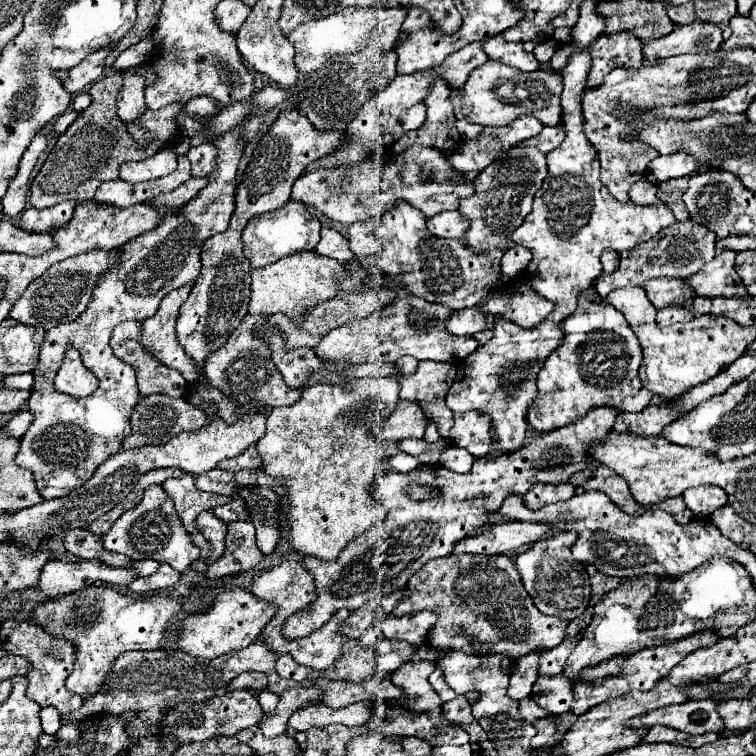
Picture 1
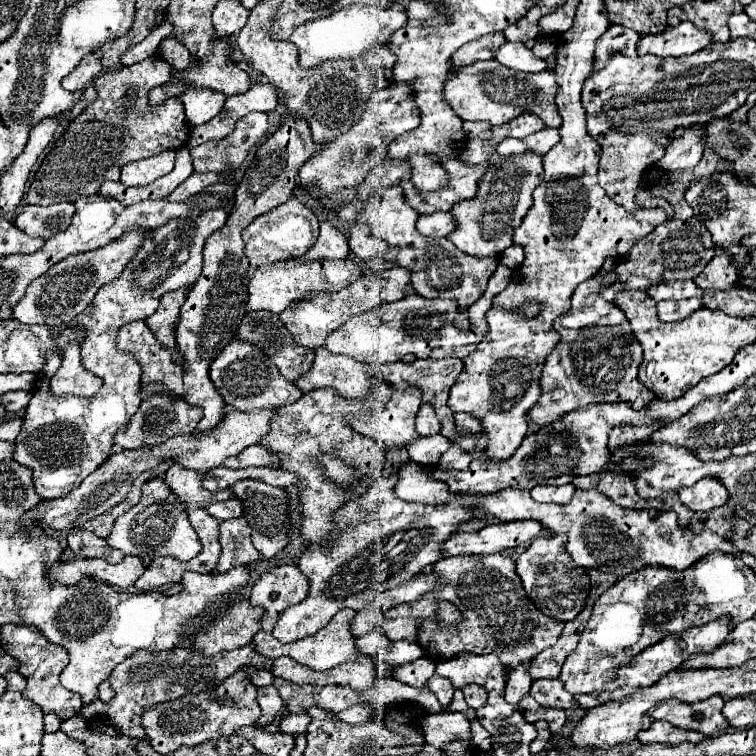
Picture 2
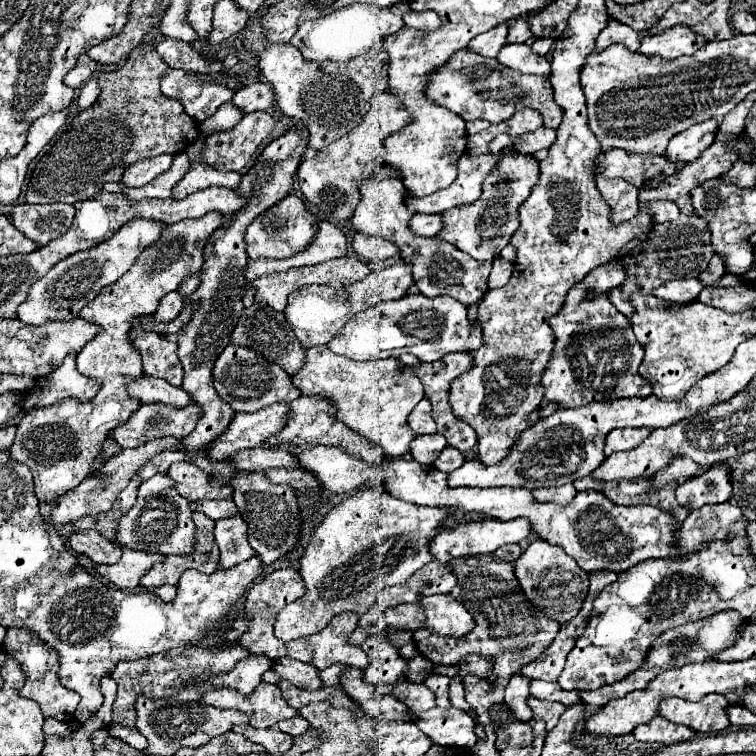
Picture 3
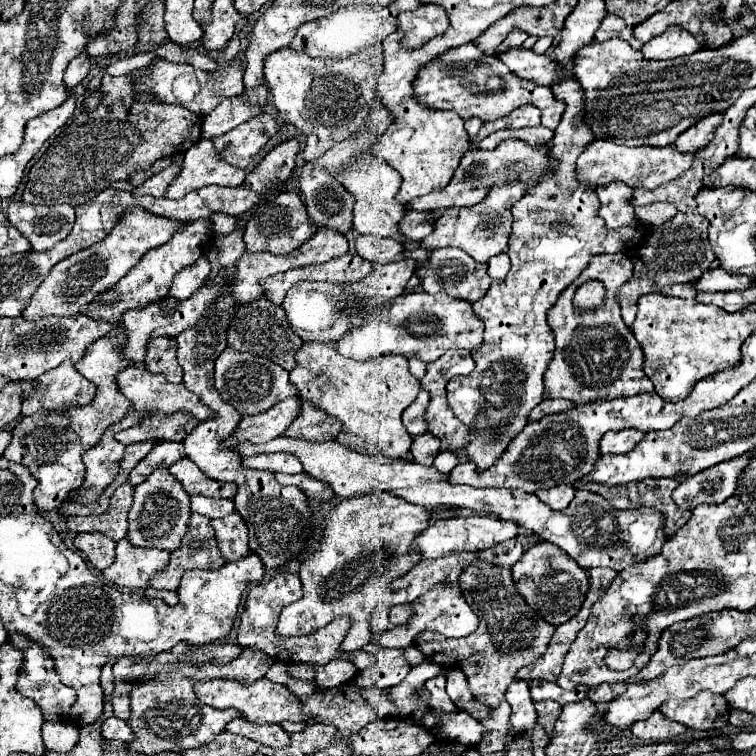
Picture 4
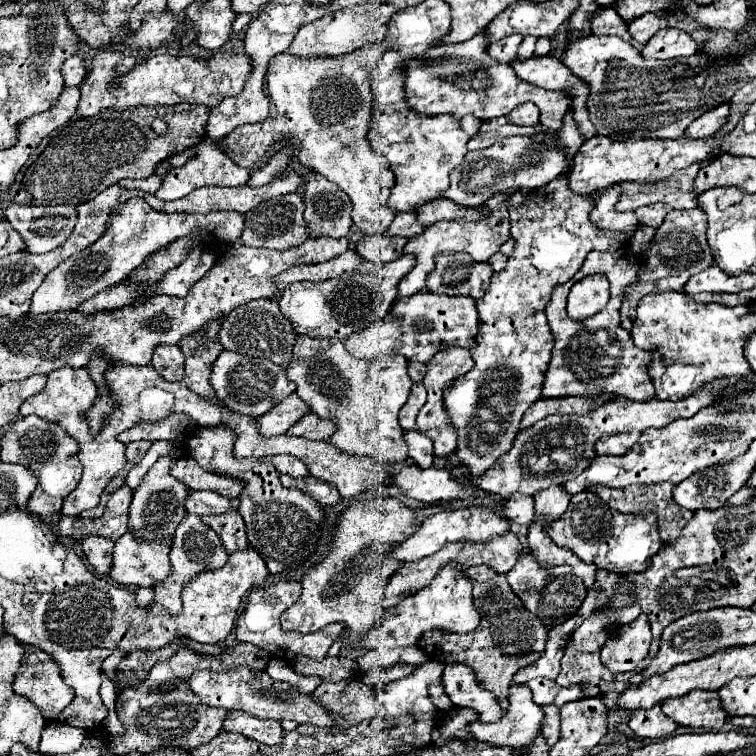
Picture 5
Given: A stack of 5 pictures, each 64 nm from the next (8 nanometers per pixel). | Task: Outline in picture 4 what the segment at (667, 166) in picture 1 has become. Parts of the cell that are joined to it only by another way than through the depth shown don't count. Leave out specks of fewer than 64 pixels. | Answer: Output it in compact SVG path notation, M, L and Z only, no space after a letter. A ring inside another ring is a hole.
M712 114L712 116L706 116L704 120L700 120L700 124L694 124L692 128L688 128L686 132L682 132L676 142L674 142L674 148L678 152L698 152L702 148L706 148L712 138L714 138L714 130L720 126L720 120L724 118L724 114Z

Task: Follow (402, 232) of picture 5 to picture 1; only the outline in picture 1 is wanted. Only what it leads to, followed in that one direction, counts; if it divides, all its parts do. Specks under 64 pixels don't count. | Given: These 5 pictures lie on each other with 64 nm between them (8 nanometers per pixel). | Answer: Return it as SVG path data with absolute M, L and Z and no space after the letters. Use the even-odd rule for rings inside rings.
M440 212L428 218L428 232L440 238L460 238L468 232L470 222L460 212Z

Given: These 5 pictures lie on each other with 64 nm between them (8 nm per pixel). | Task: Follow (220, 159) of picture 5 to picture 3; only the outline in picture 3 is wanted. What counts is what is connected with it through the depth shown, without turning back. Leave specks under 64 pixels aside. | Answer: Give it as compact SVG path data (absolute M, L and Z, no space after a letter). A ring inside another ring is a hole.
M198 140L188 148L192 168L188 170L184 180L180 180L180 184L176 184L176 188L172 190L174 200L182 200L182 198L186 198L198 190L210 188L210 186L224 186L224 188L232 188L232 190L236 190L240 186L242 176L238 172L216 172L214 168L208 168L198 162L198 152L202 150L202 146L204 146L204 142Z

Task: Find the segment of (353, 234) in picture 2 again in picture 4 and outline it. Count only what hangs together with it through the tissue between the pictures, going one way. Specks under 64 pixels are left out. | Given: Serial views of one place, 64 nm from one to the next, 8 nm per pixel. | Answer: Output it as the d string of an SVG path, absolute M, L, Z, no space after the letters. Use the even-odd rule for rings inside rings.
M358 236L356 238L356 252L374 264L386 264L392 260L400 260L404 246L392 238Z

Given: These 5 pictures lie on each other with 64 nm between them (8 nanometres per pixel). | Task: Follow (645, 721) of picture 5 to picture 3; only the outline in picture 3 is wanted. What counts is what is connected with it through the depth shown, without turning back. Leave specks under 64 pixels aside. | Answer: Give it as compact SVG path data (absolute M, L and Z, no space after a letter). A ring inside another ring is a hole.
M654 716L648 724L640 724L636 728L634 738L640 742L650 742L650 744L676 744L694 738L696 732L692 728L684 728L678 724L672 724L660 716Z

